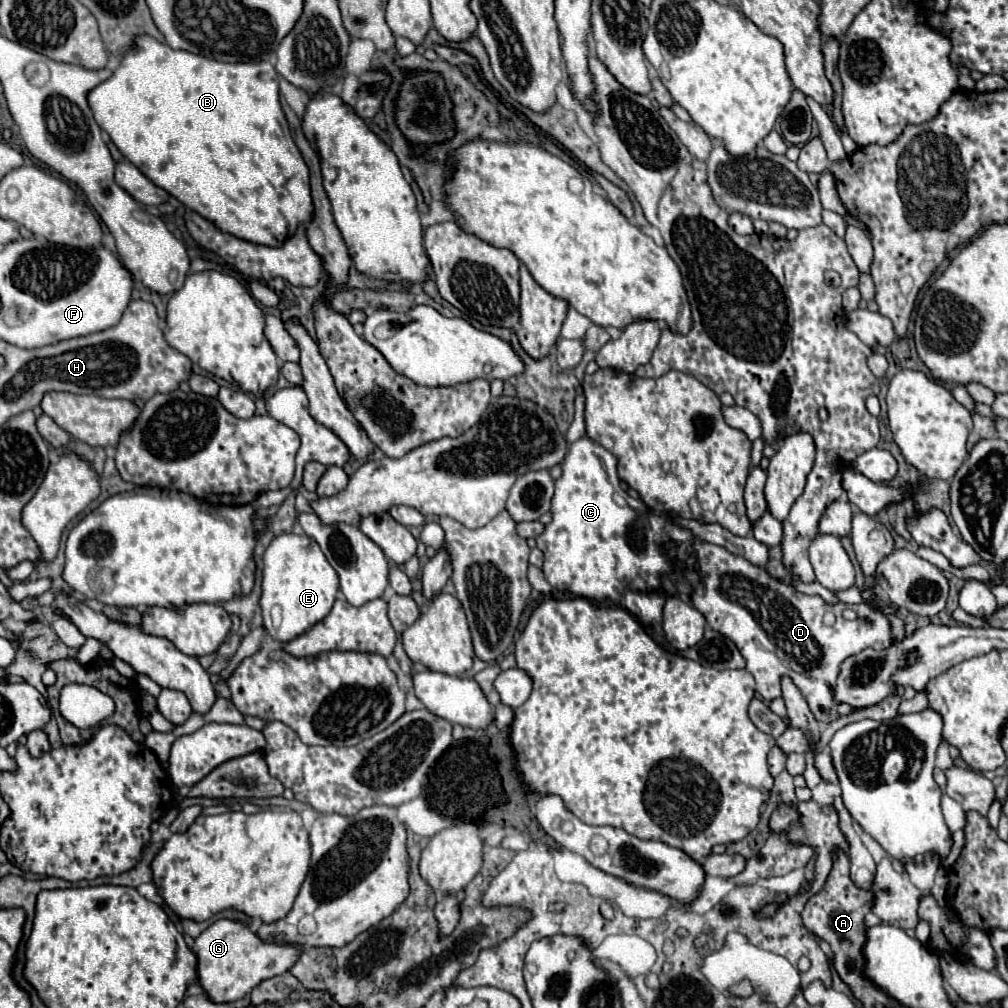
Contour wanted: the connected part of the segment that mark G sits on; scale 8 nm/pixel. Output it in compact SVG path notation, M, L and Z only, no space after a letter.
M218 919L194 941L192 951L198 957L198 981L216 1003L238 1001L264 979L282 975L298 961L304 947L298 943L266 943L242 921Z

